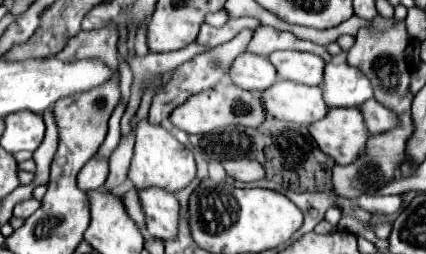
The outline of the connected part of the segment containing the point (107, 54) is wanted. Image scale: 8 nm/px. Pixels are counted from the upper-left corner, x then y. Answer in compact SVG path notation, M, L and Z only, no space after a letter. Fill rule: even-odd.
M108 22L100 30L80 32L72 36L72 40L58 54L62 60L78 60L78 58L100 58L108 66L118 66L118 30L114 22Z

